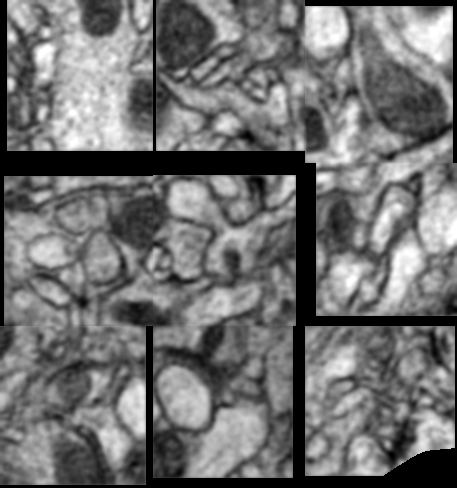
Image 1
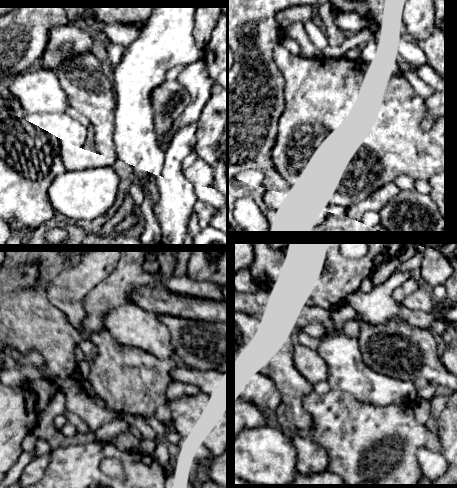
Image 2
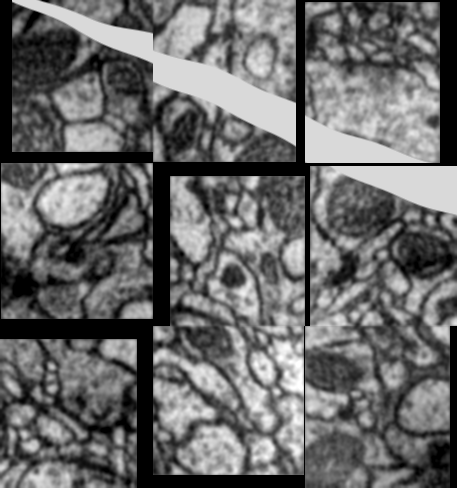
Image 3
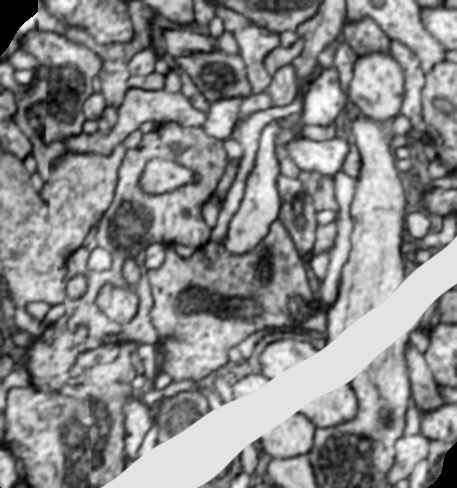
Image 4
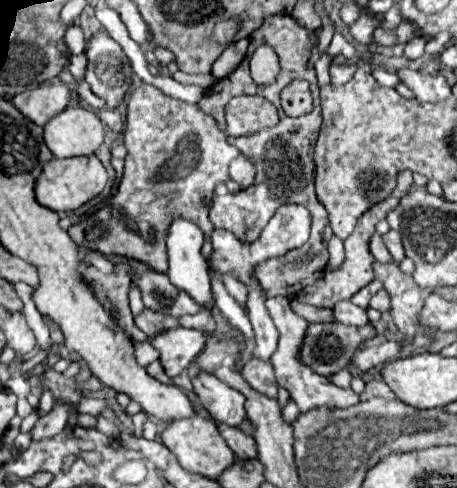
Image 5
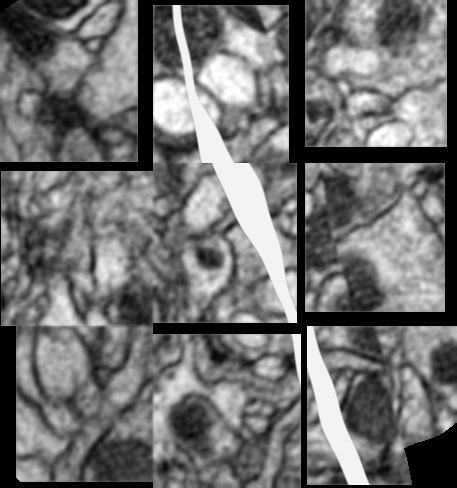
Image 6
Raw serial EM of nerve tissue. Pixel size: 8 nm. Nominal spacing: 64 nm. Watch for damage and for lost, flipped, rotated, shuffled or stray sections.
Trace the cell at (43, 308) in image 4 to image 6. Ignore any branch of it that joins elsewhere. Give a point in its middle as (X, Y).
(433, 207)

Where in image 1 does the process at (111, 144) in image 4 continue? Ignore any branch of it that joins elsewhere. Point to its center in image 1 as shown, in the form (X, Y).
(226, 95)

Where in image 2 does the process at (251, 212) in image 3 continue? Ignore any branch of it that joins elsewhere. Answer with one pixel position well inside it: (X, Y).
(200, 174)

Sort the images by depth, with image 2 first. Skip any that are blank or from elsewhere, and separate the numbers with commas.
2, 3, 6, 1, 5, 4

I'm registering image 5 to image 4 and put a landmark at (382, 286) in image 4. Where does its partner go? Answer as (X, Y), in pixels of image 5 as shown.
(56, 299)

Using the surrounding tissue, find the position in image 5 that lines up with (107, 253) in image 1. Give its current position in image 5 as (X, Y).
(255, 122)

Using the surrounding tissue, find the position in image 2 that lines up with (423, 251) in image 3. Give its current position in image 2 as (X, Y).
(412, 216)

